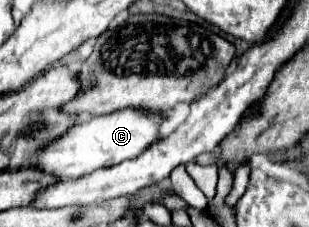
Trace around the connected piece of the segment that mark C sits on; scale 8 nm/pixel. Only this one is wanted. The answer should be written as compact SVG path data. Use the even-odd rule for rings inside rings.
M124 108L106 116L92 116L78 122L62 138L46 146L36 158L36 168L56 174L62 180L76 180L94 170L116 166L118 162L136 158L148 146L160 140L160 122L154 120L154 114L144 108Z

